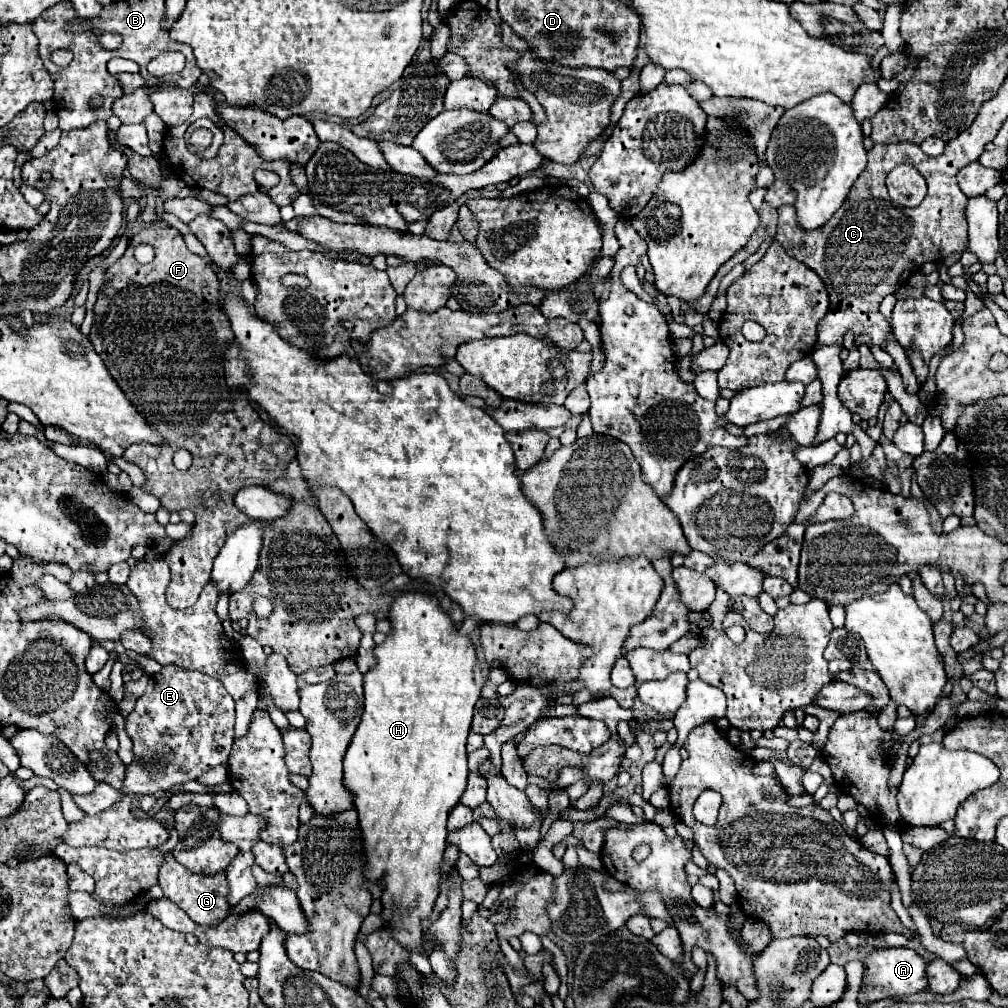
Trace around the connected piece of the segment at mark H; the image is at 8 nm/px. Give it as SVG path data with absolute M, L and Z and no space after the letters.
M405 592L391 604L391 632L381 646L375 646L377 666L363 676L365 712L361 724L347 748L343 762L343 780L353 794L359 814L363 848L367 850L367 880L385 882L383 924L395 934L401 946L411 950L411 966L431 976L427 956L419 954L421 922L431 914L439 896L443 852L447 848L447 816L459 802L467 786L467 734L473 708L485 682L477 662L475 648L467 636L461 636L451 618L439 610L439 602L421 592Z

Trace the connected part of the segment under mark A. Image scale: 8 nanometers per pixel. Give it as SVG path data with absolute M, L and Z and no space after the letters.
M881 948L871 950L863 958L865 976L863 976L863 990L867 996L867 1004L875 1004L877 1000L889 998L889 996L909 996L915 992L921 992L927 988L927 974L925 966L927 962L911 948Z

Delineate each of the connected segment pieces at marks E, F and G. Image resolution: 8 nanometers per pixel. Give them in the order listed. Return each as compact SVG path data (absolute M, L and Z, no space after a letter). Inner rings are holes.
M163 666L161 672L153 674L149 678L149 686L145 694L137 700L135 710L129 714L125 728L129 738L133 740L133 752L135 762L127 766L127 774L121 786L121 794L153 794L153 792L165 792L171 786L197 780L207 770L225 764L231 752L231 744L235 740L233 734L235 726L235 700L227 694L225 686L203 672L185 670L179 666Z
M169 224L151 226L137 232L129 240L125 254L105 270L105 284L99 290L89 340L129 402L163 438L159 446L145 442L131 444L123 458L137 464L145 472L143 490L157 496L163 508L189 508L195 512L191 536L175 542L175 546L173 544L169 553L167 551L164 555L171 568L167 602L179 610L189 608L195 604L203 586L209 582L209 570L217 552L223 548L227 534L231 534L235 526L249 522L249 518L239 508L235 508L235 494L245 486L267 486L273 480L283 478L289 462L296 456L295 446L289 436L283 436L273 426L265 424L247 398L227 390L223 374L223 350L233 342L233 332L227 316L219 308L219 280L211 264L193 254L185 246L179 230L171 228ZM141 242L155 248L155 260L147 266L133 258L133 250ZM179 448L189 450L193 456L193 466L187 472L181 472L173 466L173 454Z
M167 852L167 858L163 860L163 870L159 870L159 884L163 894L175 902L181 910L187 912L187 916L197 922L197 924L205 924L205 926L217 926L219 922L223 922L227 918L229 912L229 888L227 888L227 872L217 872L213 876L205 876L205 874L193 874L191 870L187 870L183 864L179 864L171 852Z

